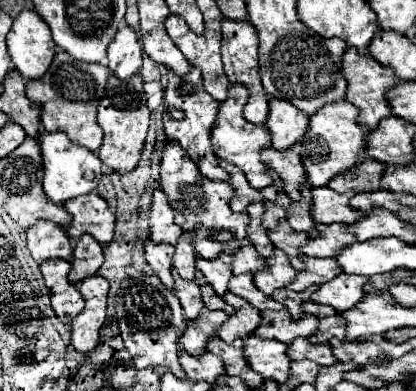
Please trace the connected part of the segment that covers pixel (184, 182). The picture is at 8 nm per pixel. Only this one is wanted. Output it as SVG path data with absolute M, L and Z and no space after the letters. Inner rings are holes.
M168 142L162 154L162 170L160 170L160 186L168 196L170 206L174 208L176 224L182 230L190 230L196 234L194 248L206 260L216 260L220 254L236 254L240 242L246 238L246 228L250 224L248 214L236 214L230 210L230 200L234 196L234 188L228 182L214 182L200 174L196 162L178 146L178 142Z

